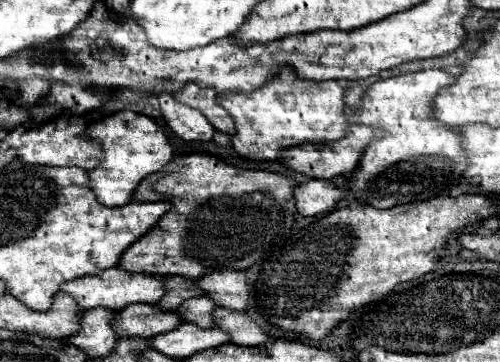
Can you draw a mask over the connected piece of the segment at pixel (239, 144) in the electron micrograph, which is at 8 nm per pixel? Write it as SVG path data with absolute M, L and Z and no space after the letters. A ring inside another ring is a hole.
M281 67L277 79L251 93L225 93L217 103L233 117L235 135L231 145L235 153L251 161L273 161L287 147L301 143L329 143L345 135L349 119L345 115L343 89L337 81L313 83L297 79L291 67Z

